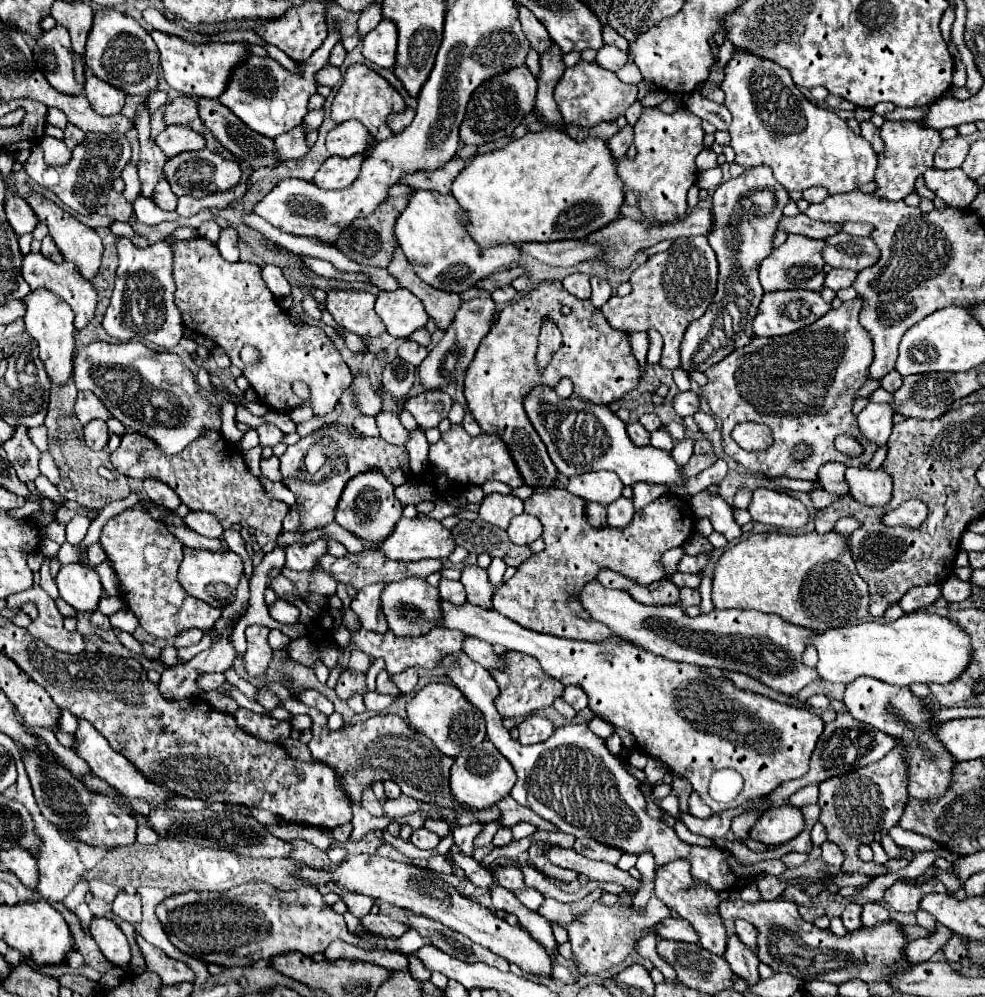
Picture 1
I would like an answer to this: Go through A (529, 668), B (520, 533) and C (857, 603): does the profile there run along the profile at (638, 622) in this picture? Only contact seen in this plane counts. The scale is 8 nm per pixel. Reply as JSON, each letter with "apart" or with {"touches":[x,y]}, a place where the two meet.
{"A":"apart","B":"apart","C":{"touches":[766,613]}}

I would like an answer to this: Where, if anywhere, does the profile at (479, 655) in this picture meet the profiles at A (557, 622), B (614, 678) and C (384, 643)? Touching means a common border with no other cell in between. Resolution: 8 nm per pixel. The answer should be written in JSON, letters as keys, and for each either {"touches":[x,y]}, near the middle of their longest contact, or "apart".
{"A":"apart","B":{"touches":[480,639]},"C":{"touches":[463,643]}}

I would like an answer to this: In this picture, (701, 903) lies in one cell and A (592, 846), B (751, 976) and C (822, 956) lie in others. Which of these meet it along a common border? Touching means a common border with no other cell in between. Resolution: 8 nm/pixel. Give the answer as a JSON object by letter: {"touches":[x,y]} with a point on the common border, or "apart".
{"A":"apart","B":{"touches":[726,946]},"C":{"touches":[719,912]}}

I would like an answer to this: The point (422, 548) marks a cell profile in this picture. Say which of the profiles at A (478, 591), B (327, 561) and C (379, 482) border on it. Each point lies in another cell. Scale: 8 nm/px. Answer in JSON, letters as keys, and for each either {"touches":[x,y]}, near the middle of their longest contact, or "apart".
{"A":"apart","B":{"touches":[405,560]},"C":{"touches":[390,533]}}

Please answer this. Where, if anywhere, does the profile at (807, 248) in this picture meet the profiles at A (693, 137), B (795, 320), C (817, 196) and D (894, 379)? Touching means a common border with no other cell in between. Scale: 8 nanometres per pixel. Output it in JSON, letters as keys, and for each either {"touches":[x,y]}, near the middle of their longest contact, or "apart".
{"A":"apart","B":{"touches":[792,288]},"C":"apart","D":"apart"}

